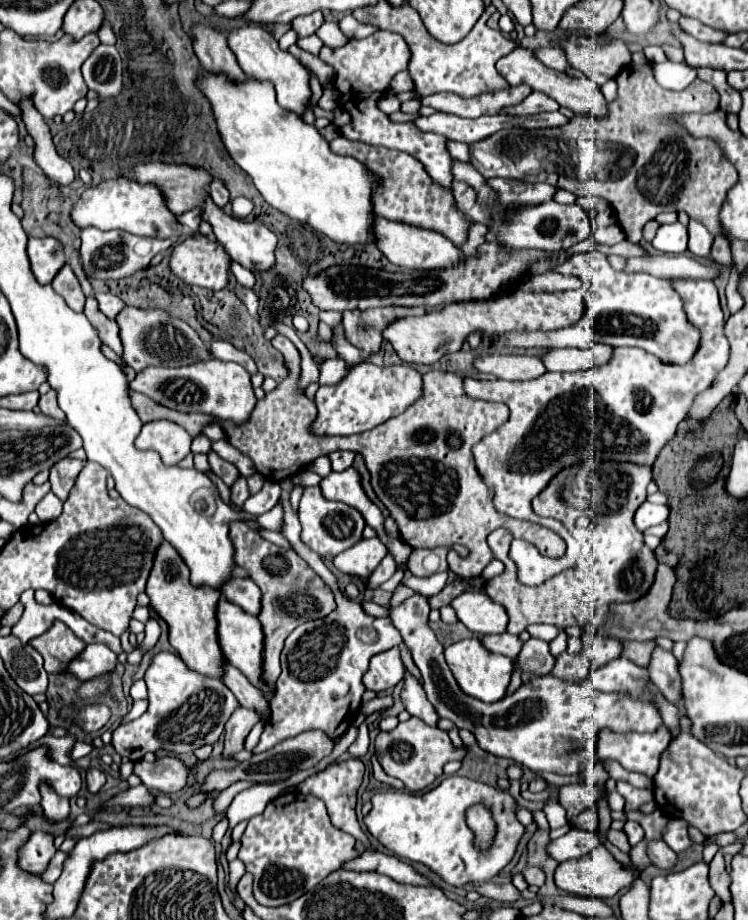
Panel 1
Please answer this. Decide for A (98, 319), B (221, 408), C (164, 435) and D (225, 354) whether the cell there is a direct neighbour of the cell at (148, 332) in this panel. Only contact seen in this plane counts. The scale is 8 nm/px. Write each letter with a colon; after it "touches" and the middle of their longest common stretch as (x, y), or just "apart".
A: touches (119, 337)
B: touches (175, 367)
C: apart
D: touches (210, 350)

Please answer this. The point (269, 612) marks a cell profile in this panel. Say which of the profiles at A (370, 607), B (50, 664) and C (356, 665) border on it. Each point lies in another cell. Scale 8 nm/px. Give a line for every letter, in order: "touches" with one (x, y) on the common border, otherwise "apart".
A: apart
B: apart
C: touches (295, 628)

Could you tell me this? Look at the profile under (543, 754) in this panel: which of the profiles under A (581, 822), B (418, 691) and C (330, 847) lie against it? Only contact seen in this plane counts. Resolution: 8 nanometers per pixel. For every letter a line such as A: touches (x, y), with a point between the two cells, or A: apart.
A: apart
B: touches (429, 701)
C: apart

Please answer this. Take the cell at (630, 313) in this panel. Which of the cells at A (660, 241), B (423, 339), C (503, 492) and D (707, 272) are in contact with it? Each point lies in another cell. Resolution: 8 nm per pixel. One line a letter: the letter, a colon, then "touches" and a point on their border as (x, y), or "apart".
A: apart
B: touches (543, 331)
C: touches (688, 319)
D: touches (649, 273)

